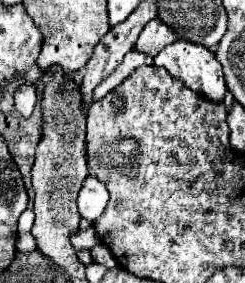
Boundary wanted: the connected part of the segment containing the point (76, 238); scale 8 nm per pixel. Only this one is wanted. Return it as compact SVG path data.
M89 227L89 229L77 229L73 235L71 235L71 245L75 251L81 251L81 249L91 249L93 245L101 243L99 237L95 235L95 231Z

